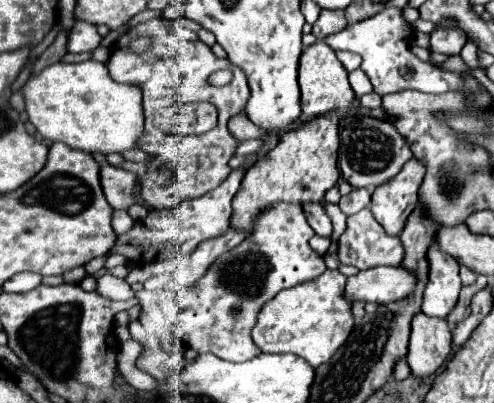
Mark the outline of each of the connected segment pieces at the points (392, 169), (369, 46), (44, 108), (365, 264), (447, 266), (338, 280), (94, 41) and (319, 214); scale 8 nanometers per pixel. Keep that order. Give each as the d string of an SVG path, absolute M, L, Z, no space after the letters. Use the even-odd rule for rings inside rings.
M364 118L364 120L358 120L356 124L344 126L340 130L338 166L342 166L344 180L348 184L352 184L354 188L374 190L374 188L386 184L388 180L392 180L392 176L396 176L396 172L402 170L402 166L410 158L412 158L412 152L408 150L408 144L396 132L396 128L392 124L388 124L386 120Z
M384 8L384 12L378 12L376 16L370 16L368 20L348 24L342 32L336 32L324 38L324 42L332 50L348 50L362 56L360 68L368 74L374 86L374 92L380 96L390 94L390 92L400 92L406 88L432 92L432 94L458 90L462 84L462 74L444 72L434 64L418 60L410 50L410 40L412 40L412 28L410 24L402 20L400 8Z
M86 60L80 64L52 64L38 76L30 76L22 88L26 112L38 134L52 142L68 144L88 154L122 154L138 148L144 134L142 92L132 84L114 82L104 64Z
M368 208L360 210L354 216L348 216L348 226L338 240L338 258L342 264L356 266L358 270L368 270L374 266L400 266L404 258L402 242L396 236L388 236L384 228L374 220Z
M436 240L428 248L428 284L424 290L422 312L426 316L446 318L446 314L454 308L460 292L460 264L452 260L446 252L440 252Z
M326 270L322 276L318 276L316 280L308 282L308 284L300 284L296 288L288 288L288 290L280 292L276 298L272 298L260 310L256 326L252 328L254 344L262 352L278 352L278 354L290 352L290 354L296 354L296 356L304 358L308 364L312 364L314 368L324 364L346 342L346 338L350 336L352 326L354 326L354 318L350 314L352 304L342 298L344 284L346 284L346 276L342 276L338 270Z
M76 20L68 34L68 52L80 54L80 52L92 52L100 46L100 34L96 32L96 26L84 20Z
M322 202L320 204L302 204L302 208L304 208L308 224L314 228L314 232L318 236L330 238L330 234L332 234L332 222L330 222L330 218L328 218L328 214L324 210L324 204Z

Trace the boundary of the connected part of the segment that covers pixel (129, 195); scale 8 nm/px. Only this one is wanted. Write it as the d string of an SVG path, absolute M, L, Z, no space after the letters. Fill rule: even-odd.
M102 166L100 180L104 188L104 196L114 210L128 210L135 203L134 194L138 188L136 174L116 168L116 166Z

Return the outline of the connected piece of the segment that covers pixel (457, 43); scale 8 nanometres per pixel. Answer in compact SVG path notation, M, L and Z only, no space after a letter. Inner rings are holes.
M436 30L430 34L430 52L440 52L446 56L460 54L466 44L466 36L460 30Z

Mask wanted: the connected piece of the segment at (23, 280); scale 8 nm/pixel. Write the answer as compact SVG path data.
M20 272L16 276L12 276L12 280L4 282L4 292L8 293L26 293L40 286L42 276L40 274L32 274L32 272Z

